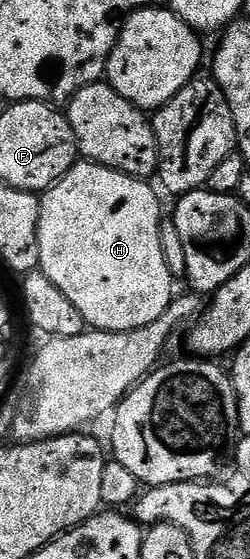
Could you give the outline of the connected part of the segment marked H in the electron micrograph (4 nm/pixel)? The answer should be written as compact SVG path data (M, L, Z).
M77 160L70 172L61 181L56 182L49 189L43 190L40 197L40 222L38 223L38 243L40 244L40 267L39 272L46 274L50 283L78 307L78 311L84 316L85 322L93 330L105 333L117 333L118 331L130 331L138 327L146 327L166 311L166 307L171 303L174 296L172 284L174 278L170 267L166 267L166 259L162 255L162 239L160 238L160 201L156 198L156 193L151 189L147 180L139 177L131 177L125 173L119 173L113 169L107 169L101 165L94 164L93 161Z

